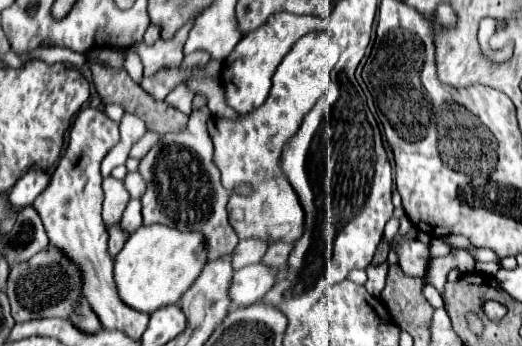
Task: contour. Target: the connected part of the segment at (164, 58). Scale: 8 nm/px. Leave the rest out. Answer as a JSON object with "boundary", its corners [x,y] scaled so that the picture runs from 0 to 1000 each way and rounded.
{"boundary":[[[360,61],[352,78],[345,78],[345,90],[337,90],[330,113],[303,113],[295,130],[280,130],[276,118],[253,130],[276,188],[276,217],[295,217],[307,194],[341,194],[349,182],[349,130],[360,107],[368,66],[372,61]]]}

